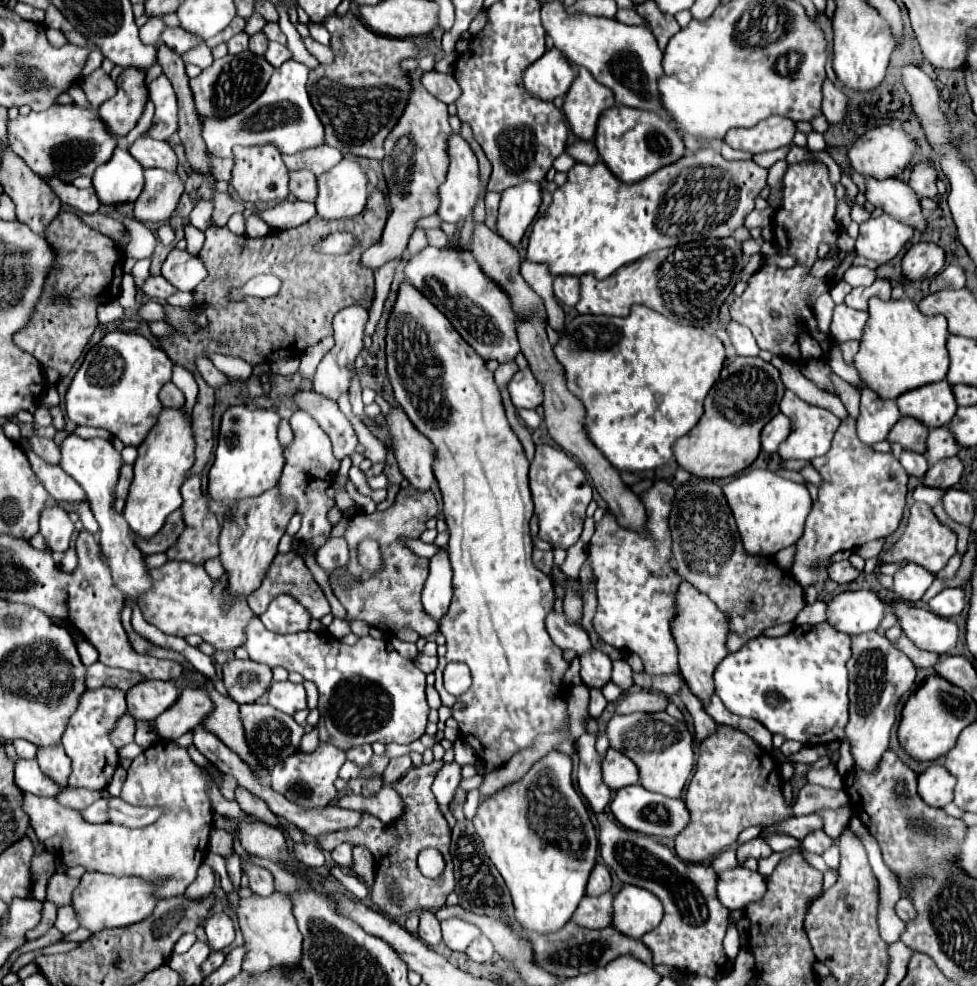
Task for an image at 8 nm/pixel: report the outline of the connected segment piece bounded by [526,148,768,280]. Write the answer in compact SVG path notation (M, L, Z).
M714 148L688 152L680 160L634 184L620 182L602 160L592 166L578 162L568 170L566 184L558 188L562 198L552 198L548 210L534 222L526 258L532 262L546 262L552 276L582 276L590 272L598 280L604 280L620 266L630 264L654 250L698 238L728 238L736 228L744 226L746 214L754 210L754 200L766 186L766 174L768 170L760 168L754 160L730 162L724 160Z

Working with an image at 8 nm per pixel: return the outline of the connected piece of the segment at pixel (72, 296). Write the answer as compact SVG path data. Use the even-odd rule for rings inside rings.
M60 212L44 234L50 238L50 244L54 244L60 266L52 272L32 320L16 332L14 342L24 352L30 352L42 366L54 368L60 378L64 378L98 326L98 302L114 302L118 296L124 252L114 240L94 232L74 212ZM56 296L64 296L66 300L56 300Z

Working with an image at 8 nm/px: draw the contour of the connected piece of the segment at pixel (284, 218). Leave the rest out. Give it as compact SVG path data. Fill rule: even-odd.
M286 200L274 208L262 211L259 216L270 228L282 230L282 228L296 228L296 226L304 224L306 220L316 216L316 210L314 210L312 202Z

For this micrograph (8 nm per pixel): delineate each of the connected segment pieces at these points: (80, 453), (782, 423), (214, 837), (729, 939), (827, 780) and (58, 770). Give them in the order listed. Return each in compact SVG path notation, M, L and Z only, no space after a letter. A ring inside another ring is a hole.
M76 434L66 436L64 442L60 444L60 450L62 450L62 460L60 460L62 468L84 488L84 492L88 496L90 508L92 508L94 518L100 526L98 540L100 540L102 552L108 558L108 564L110 564L110 570L112 570L112 576L114 576L114 584L124 592L124 596L138 598L138 594L150 590L150 574L148 574L148 568L144 564L142 552L134 546L130 526L126 524L124 516L120 516L114 510L114 500L116 500L114 488L116 488L116 482L118 482L120 466L122 466L120 452L112 446L110 440L104 440L104 438L84 440Z
M780 412L762 430L762 450L776 452L790 434L790 420Z
M214 828L214 830L210 832L208 848L210 848L210 852L216 852L216 854L220 854L224 860L228 860L228 858L234 854L234 838L232 838L226 830Z
M732 912L732 916L730 916L730 926L728 926L728 934L726 934L726 938L724 938L724 950L726 950L726 956L728 956L730 960L734 960L736 954L738 954L738 950L740 950L740 942L738 942L740 934L738 934L738 930L736 930L736 920L738 920L740 916L742 916L742 912Z
M834 750L832 756L830 756L830 764L826 768L808 772L808 782L828 786L828 788L842 788L844 780L842 780L842 776L838 776L838 770L836 770L838 758L840 758L840 750Z
M62 744L58 746L40 746L38 748L38 766L44 774L50 774L58 784L66 786L70 774L70 758L66 756Z

